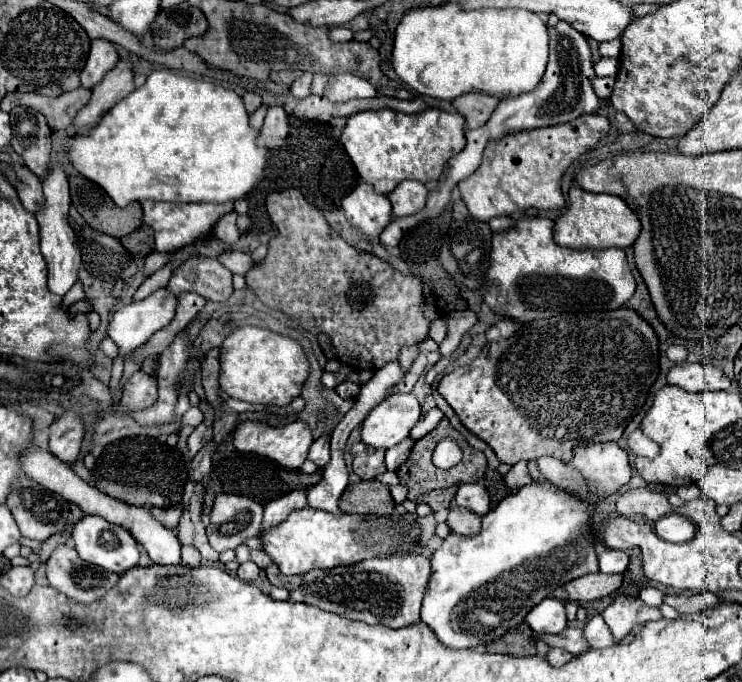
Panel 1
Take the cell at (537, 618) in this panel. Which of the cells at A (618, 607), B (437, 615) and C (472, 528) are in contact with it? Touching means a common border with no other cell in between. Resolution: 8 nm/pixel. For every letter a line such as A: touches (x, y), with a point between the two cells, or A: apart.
A: apart
B: touches (534, 606)
C: apart

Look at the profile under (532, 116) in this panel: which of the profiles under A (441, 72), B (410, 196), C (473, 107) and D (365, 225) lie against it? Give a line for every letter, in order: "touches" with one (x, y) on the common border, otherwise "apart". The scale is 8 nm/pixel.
A: touches (541, 76)
B: touches (417, 212)
C: touches (487, 120)
D: touches (382, 231)

